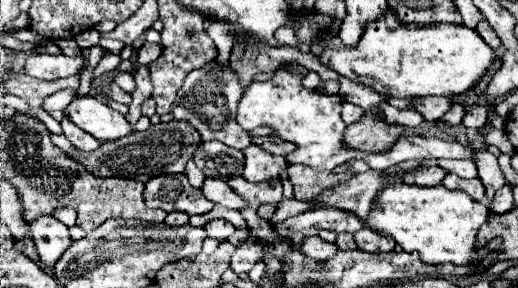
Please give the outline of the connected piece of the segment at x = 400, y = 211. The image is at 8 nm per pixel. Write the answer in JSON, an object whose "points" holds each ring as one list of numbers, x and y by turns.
{"points":[[403,182,389,184,373,202,373,210,367,216,367,226,377,228,393,236,393,240,405,252,419,252,425,264,455,264,465,266,469,262,483,260,485,254,501,246,501,238,493,238,485,248,475,248,479,228,489,220,489,208,483,202,471,200,467,192,447,190,445,186,421,188,407,186]]}

